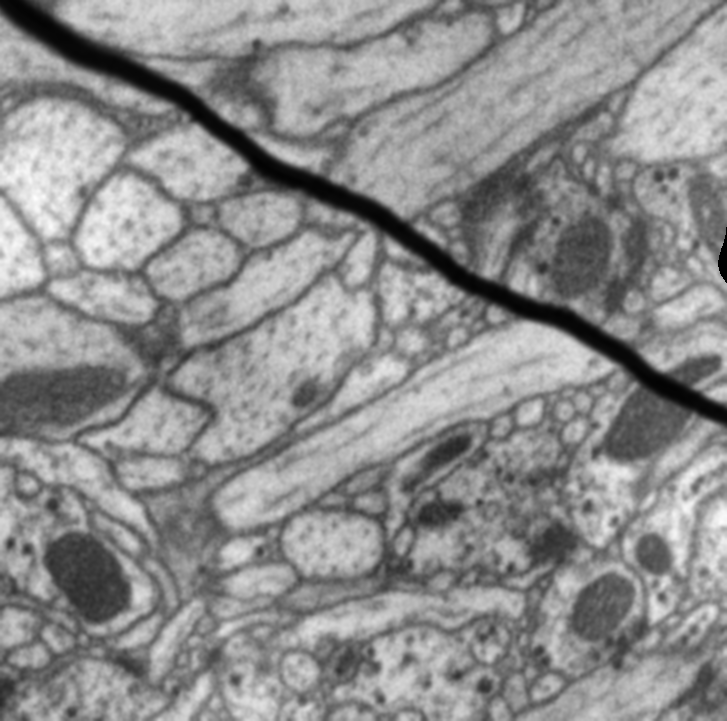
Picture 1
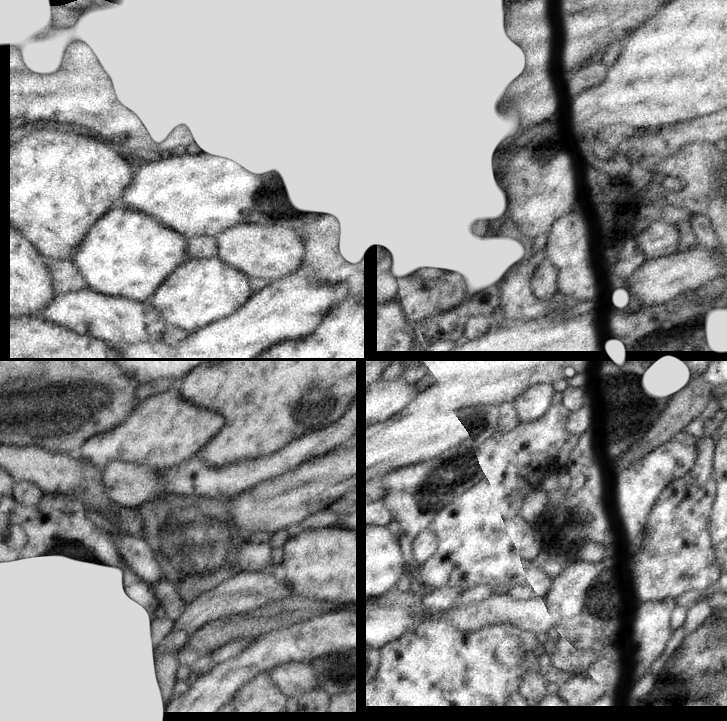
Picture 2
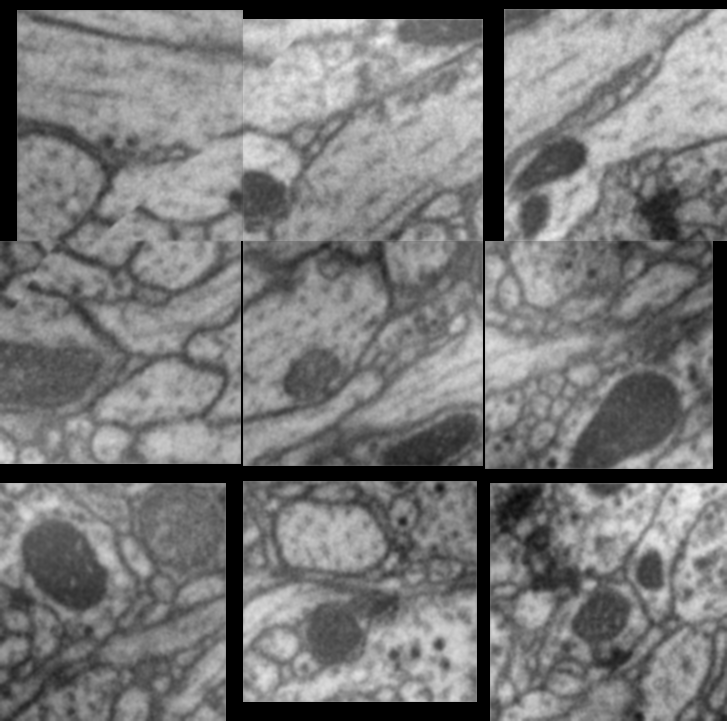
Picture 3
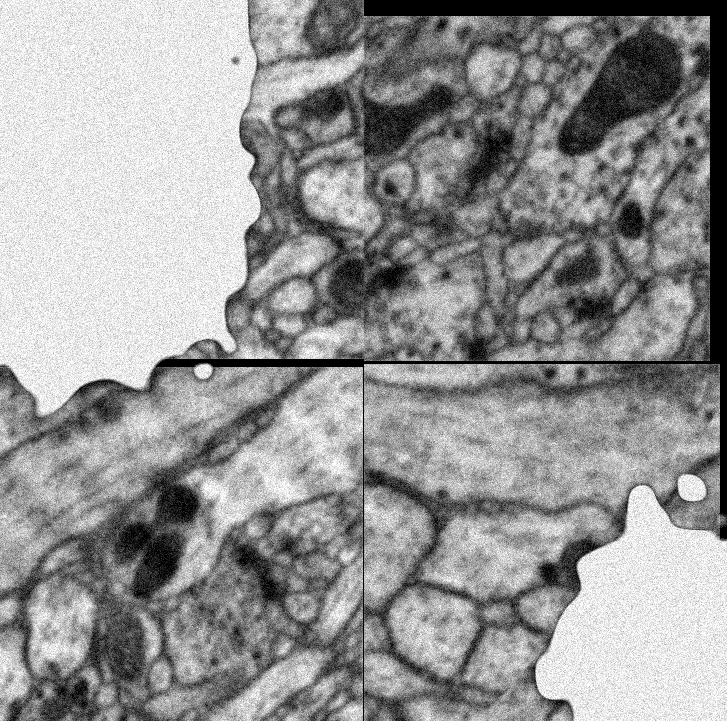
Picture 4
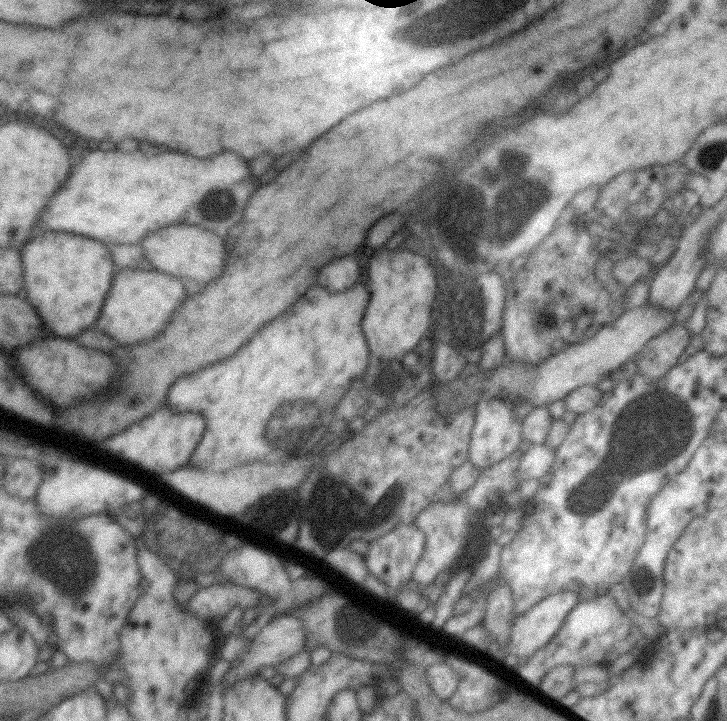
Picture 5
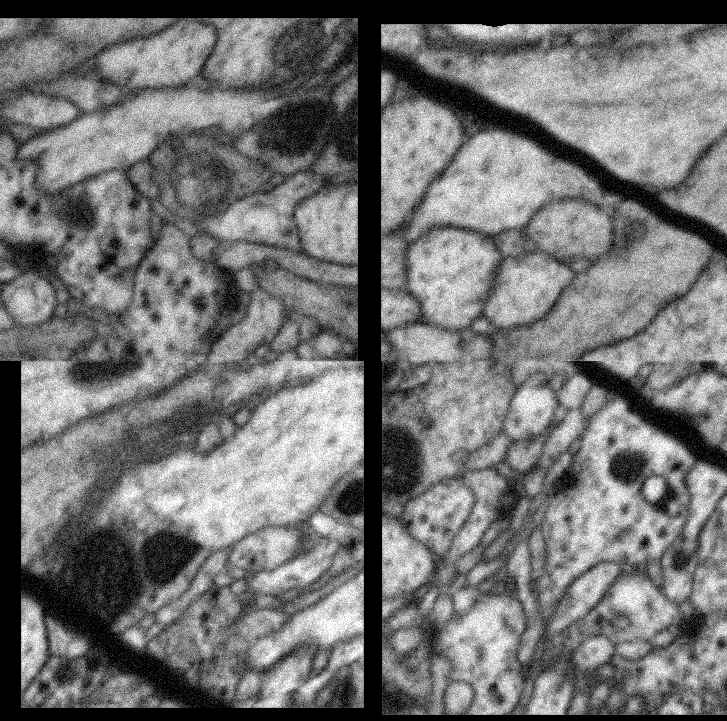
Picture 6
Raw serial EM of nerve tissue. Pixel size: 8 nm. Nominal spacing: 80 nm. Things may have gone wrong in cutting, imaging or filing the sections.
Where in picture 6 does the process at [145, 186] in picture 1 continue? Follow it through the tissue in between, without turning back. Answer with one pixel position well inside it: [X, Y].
[454, 272]

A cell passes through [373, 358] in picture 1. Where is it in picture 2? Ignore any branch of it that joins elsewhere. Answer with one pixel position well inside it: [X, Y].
[384, 398]

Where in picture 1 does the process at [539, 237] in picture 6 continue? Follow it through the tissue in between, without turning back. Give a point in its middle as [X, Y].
[264, 219]

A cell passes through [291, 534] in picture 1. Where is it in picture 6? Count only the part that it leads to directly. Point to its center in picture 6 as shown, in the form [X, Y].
[349, 225]

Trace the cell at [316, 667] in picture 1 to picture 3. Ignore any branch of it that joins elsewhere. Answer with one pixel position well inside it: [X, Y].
[283, 644]

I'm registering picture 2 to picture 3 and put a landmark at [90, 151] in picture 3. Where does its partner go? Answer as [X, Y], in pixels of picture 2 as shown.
[105, 143]

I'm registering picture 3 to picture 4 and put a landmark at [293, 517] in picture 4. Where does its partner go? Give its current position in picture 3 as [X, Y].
[674, 162]

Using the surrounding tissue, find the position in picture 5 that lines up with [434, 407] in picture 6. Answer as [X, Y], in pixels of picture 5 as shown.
[369, 466]

